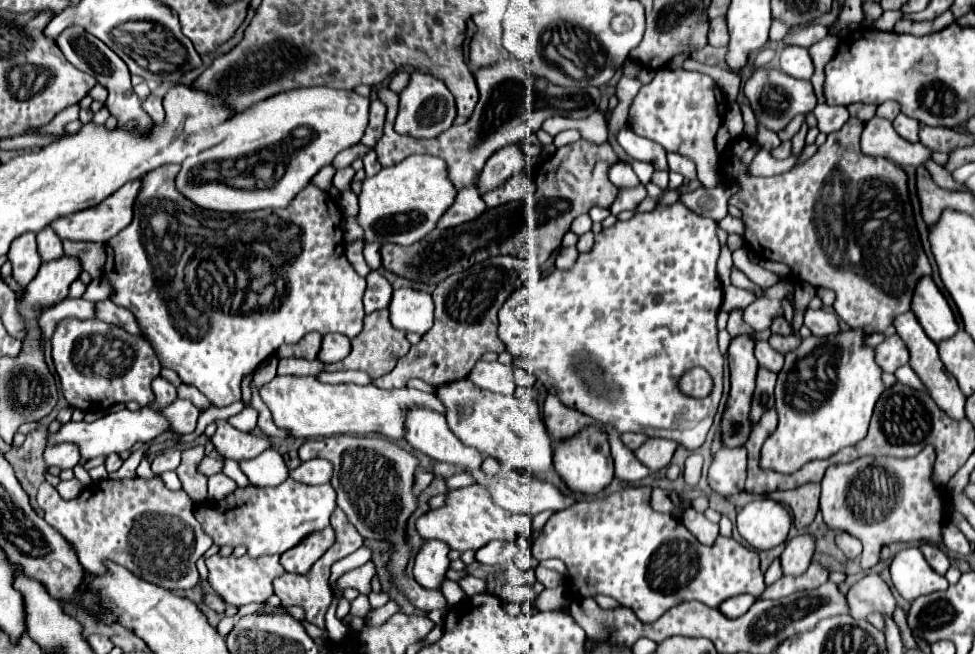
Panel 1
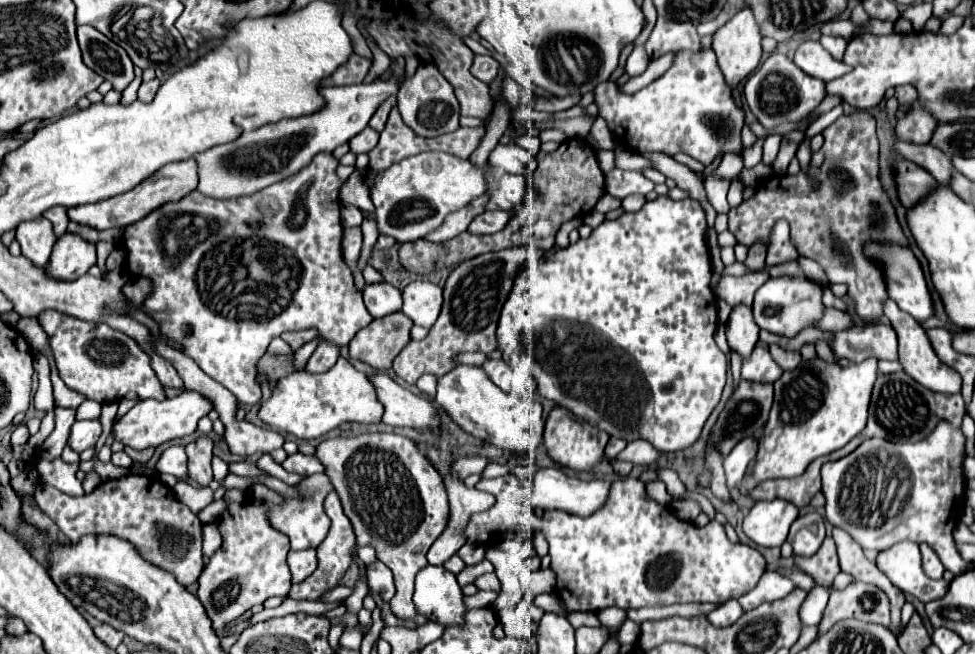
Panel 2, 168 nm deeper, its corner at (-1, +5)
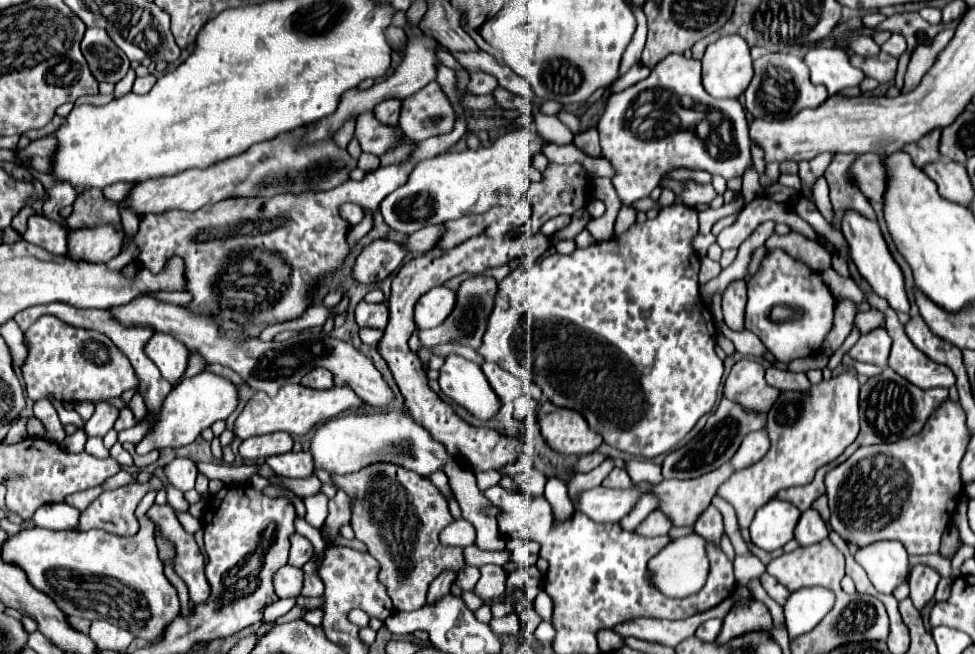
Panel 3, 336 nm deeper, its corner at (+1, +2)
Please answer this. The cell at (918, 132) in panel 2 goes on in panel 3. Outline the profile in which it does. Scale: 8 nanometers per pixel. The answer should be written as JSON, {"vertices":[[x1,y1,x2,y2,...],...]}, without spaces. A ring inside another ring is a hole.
{"vertices":[[933,129,923,139,919,139,915,143,909,143,907,147,903,147,903,151,911,155,911,159,913,159,913,163,917,167,923,167,925,163,931,163,931,161,939,159,939,151,937,151,939,137,941,137,941,129]]}

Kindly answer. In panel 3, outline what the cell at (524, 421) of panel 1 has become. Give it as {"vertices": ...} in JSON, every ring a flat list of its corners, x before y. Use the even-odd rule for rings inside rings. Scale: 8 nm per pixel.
{"vertices":[[447,355,439,371,441,391,481,421,501,419,503,403,481,373,481,367,459,355]]}

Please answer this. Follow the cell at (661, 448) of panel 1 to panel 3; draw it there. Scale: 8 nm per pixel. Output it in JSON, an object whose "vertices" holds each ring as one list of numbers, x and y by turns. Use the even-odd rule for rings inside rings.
{"vertices":[[605,459,599,467,595,467,589,473,577,473,571,481,569,481,569,497,573,499,579,491,583,489,593,489,597,485,601,485,601,481,611,473,613,469,613,459]]}

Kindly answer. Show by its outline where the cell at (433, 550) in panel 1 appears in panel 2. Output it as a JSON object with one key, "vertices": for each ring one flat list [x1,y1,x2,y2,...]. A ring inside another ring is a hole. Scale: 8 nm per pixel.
{"vertices":[[429,564,425,570,421,570,421,574,417,574,413,602,417,614,441,624,443,628,465,626,467,606,463,604,461,586,443,566]]}

